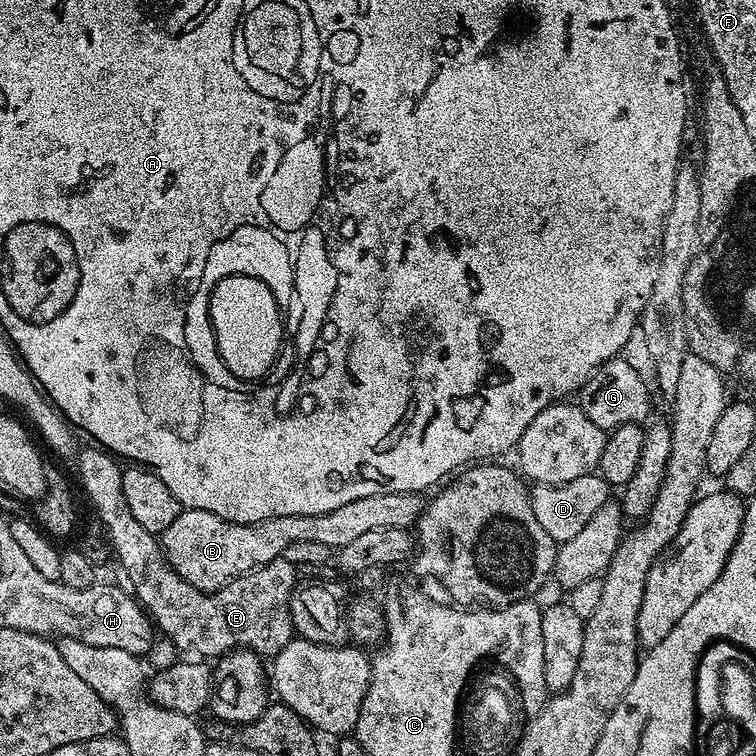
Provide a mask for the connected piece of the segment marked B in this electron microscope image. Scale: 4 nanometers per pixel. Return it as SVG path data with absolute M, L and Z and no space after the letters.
M419 492L374 494L370 498L358 498L358 502L346 502L346 506L330 510L330 514L270 518L257 524L235 524L206 510L184 508L162 533L162 551L168 567L199 592L211 594L225 588L234 578L247 576L263 564L281 559L290 542L322 542L322 546L338 550L370 530L411 529L420 519L425 503L425 497Z

